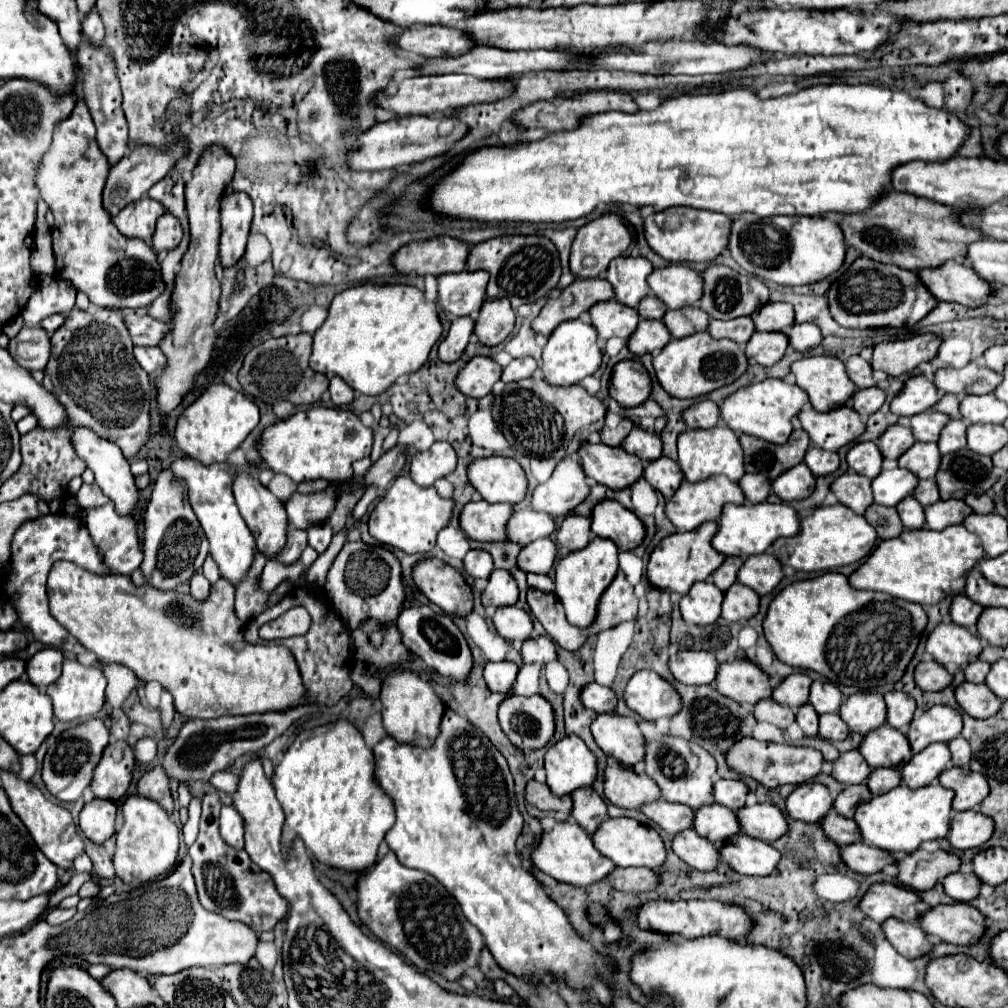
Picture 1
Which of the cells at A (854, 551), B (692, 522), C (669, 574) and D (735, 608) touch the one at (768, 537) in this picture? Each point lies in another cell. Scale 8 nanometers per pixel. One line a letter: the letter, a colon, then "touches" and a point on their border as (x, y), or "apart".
A: touches (789, 536)
B: touches (729, 503)
C: touches (713, 546)
D: apart

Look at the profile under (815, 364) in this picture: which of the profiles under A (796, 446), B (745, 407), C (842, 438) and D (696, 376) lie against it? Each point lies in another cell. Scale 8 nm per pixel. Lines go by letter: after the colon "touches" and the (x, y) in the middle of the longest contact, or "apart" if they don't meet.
A: apart
B: touches (805, 391)
C: touches (829, 410)
D: apart

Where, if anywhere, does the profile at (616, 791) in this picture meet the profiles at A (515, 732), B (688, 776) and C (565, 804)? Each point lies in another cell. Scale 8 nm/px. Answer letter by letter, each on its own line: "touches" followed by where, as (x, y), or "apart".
A: apart
B: touches (654, 781)
C: apart

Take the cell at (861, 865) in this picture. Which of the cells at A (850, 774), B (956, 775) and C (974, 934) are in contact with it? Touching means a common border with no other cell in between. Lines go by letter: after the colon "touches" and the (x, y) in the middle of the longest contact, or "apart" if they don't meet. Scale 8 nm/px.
A: apart
B: apart
C: apart

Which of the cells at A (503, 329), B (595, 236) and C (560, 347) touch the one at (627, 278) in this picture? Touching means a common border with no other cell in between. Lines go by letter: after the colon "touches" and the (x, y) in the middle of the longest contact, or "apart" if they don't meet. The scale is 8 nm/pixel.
A: apart
B: touches (614, 259)
C: apart

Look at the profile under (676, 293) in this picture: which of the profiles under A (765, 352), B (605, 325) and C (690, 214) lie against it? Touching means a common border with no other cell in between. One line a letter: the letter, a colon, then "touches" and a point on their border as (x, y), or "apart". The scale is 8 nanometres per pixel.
A: apart
B: apart
C: touches (682, 263)

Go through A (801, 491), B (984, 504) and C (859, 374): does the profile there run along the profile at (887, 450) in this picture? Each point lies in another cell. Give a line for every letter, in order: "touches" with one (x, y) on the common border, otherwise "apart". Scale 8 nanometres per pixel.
A: apart
B: apart
C: apart

